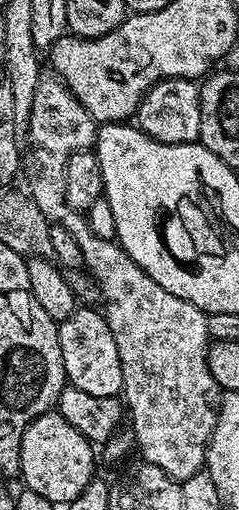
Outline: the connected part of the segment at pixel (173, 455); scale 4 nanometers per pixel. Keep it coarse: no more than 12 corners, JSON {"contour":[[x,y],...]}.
{"contour":[[53,74],[27,123],[27,192],[97,281],[142,459],[205,468],[209,318],[65,201],[97,121]]}

